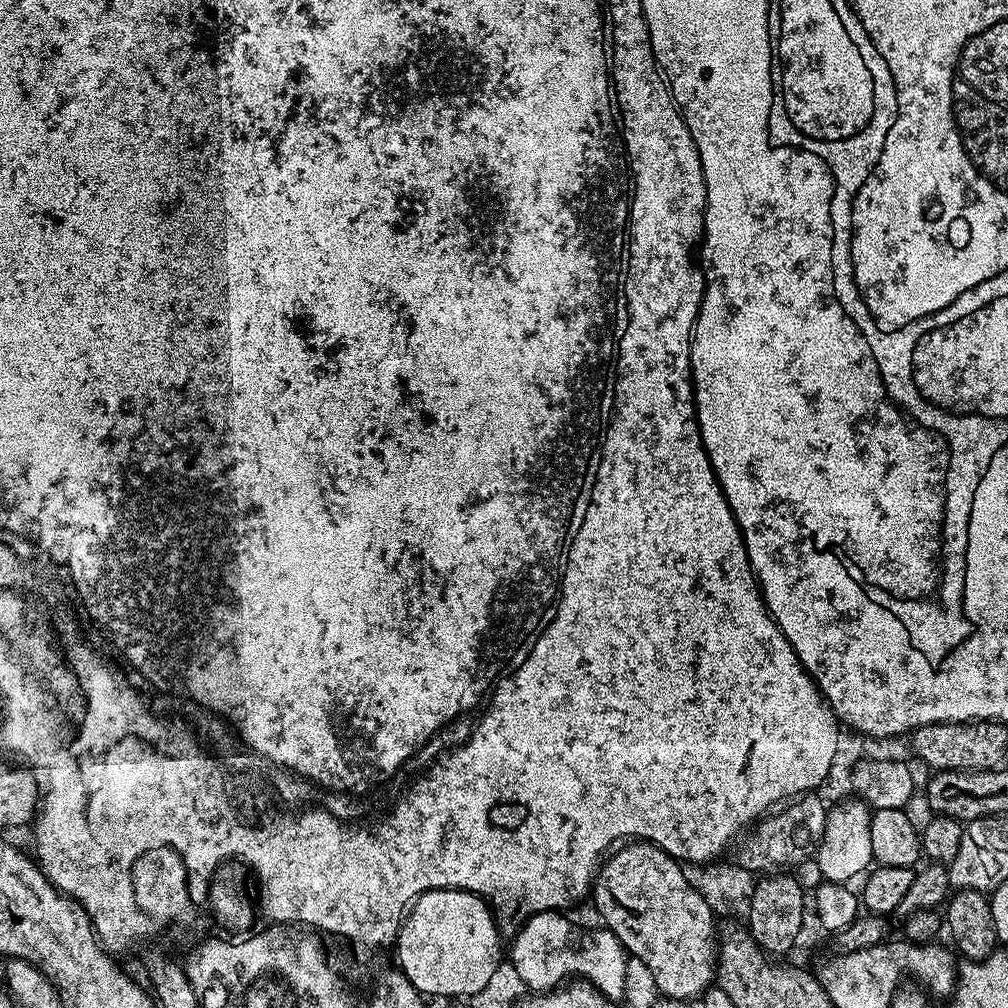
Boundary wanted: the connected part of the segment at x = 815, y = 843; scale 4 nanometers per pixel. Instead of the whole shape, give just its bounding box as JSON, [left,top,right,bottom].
[735,794,829,874]

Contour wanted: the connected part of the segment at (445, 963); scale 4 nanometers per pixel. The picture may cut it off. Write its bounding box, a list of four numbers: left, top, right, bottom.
[397,888,504,998]

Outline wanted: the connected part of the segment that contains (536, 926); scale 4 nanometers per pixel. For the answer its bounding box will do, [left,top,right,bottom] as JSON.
[510,910,630,1002]

